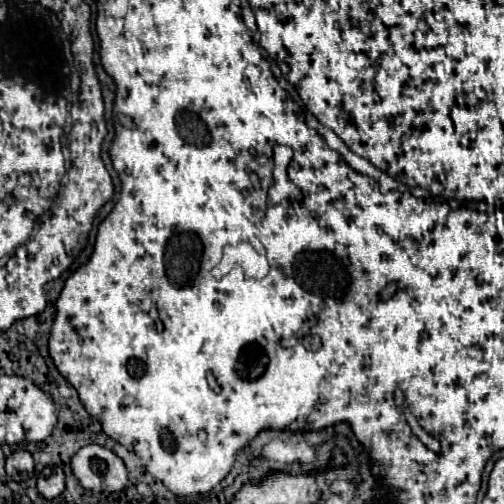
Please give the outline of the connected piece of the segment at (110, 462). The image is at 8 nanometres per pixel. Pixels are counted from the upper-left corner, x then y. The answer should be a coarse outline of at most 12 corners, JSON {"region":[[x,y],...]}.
{"region":[[90,444],[72,456],[72,472],[86,490],[120,492],[124,462]]}

